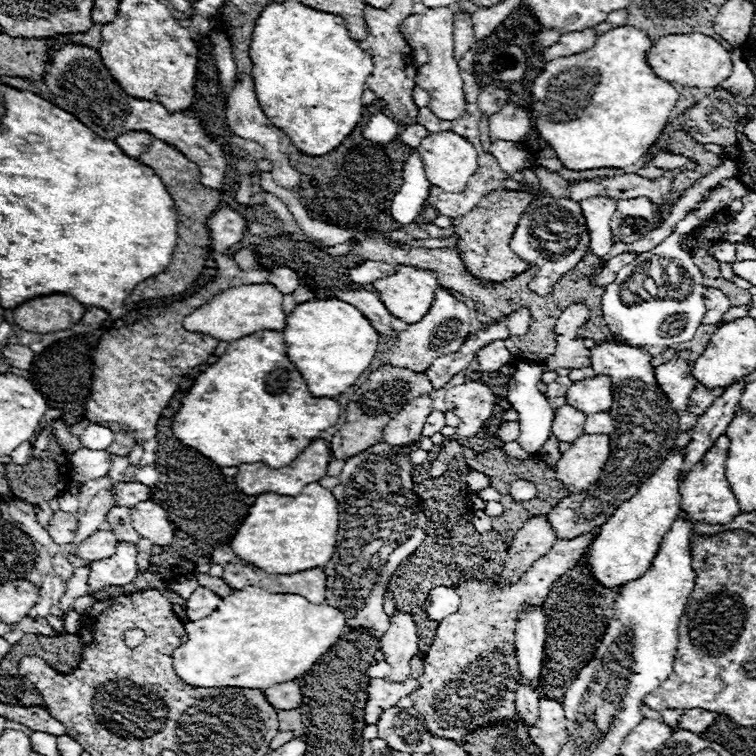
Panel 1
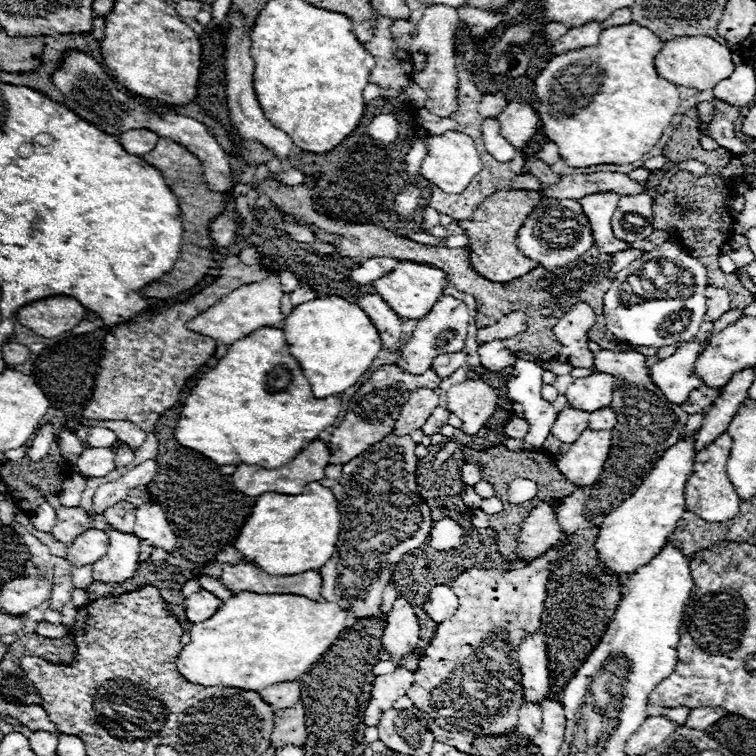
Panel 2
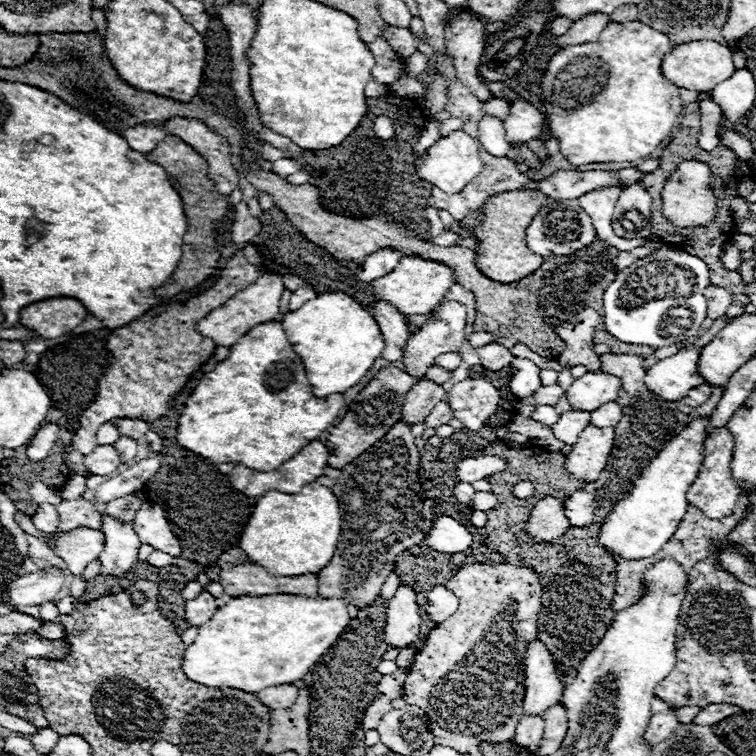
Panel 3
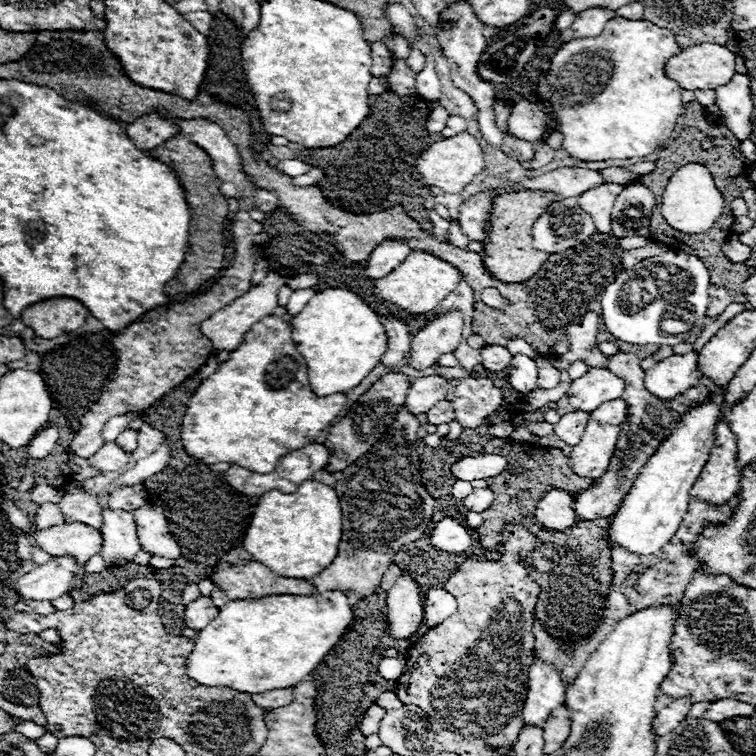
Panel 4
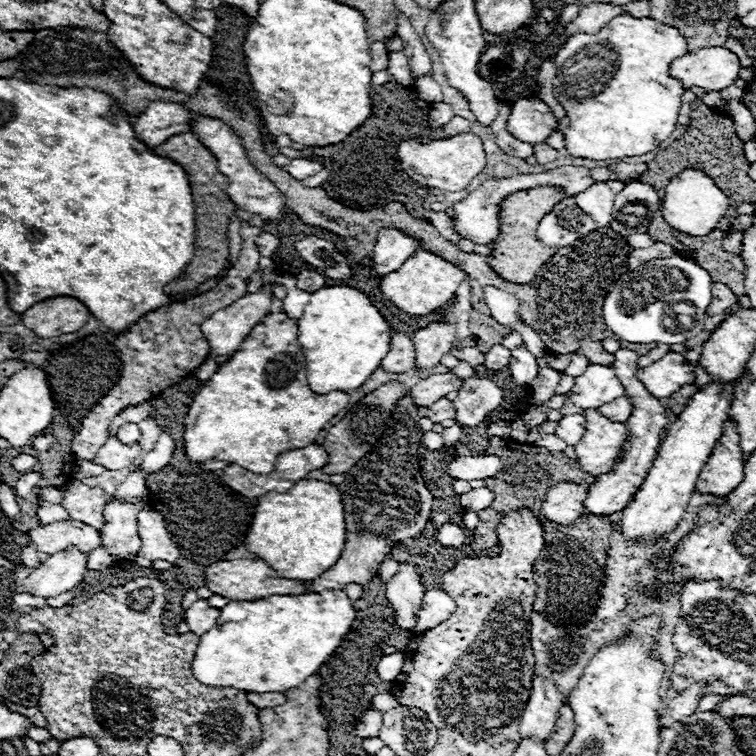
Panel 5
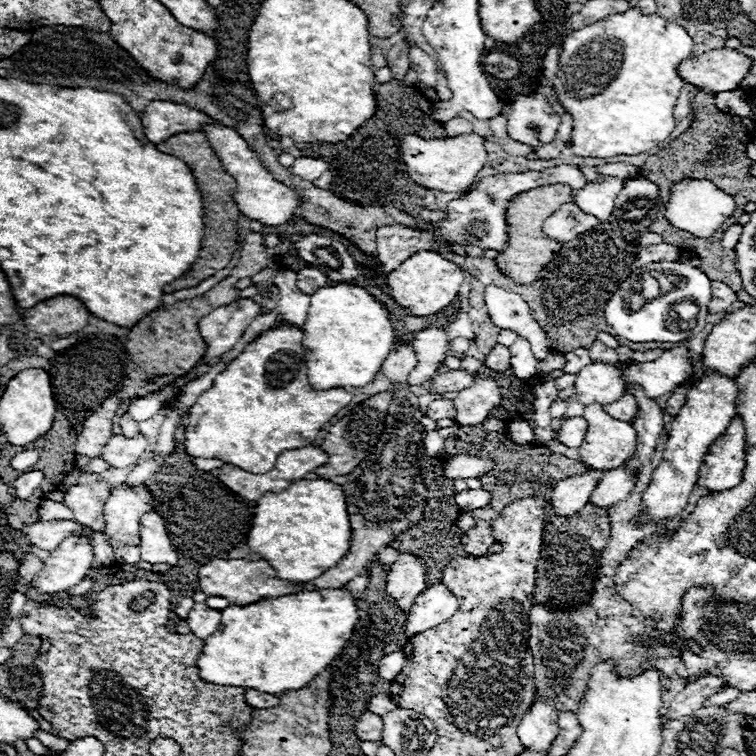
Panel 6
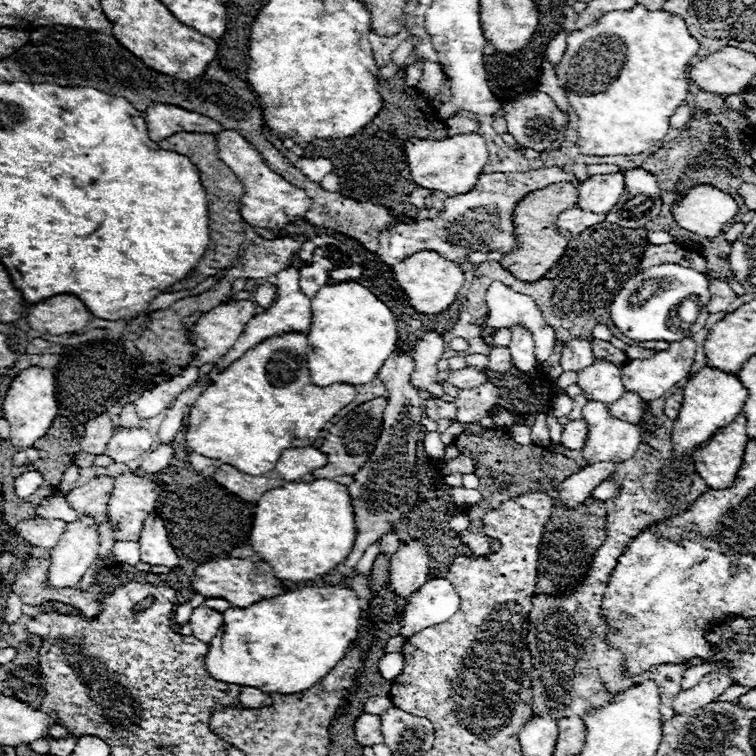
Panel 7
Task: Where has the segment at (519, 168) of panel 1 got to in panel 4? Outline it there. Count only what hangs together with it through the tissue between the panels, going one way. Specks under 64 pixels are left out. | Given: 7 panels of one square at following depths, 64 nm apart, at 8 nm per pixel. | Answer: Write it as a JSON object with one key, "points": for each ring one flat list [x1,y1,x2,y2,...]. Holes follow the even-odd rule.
{"points":[[456,2,452,6,448,6,442,14,440,14,440,22,438,22,438,44,442,48,442,54,450,66,450,74,452,74,452,82,454,86,462,88,466,94,470,94,470,98,476,102,476,108,478,108,478,124,480,124,480,132,484,136,484,140,494,146,494,148,502,148,502,138,504,134,500,132,500,128,496,126,496,120,494,120,494,90,492,90,492,84,490,82,484,82,480,76,478,76,478,60,482,56,482,52,486,50,486,38,482,34,484,30,484,24,476,18,472,6,468,2]]}

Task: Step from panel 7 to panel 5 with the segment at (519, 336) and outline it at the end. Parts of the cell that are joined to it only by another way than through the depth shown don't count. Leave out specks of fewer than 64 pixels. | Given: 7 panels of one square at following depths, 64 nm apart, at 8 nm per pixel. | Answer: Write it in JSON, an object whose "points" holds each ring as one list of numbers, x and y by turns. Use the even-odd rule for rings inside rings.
{"points":[[518,348,512,350,512,358,510,358,510,372,516,384,520,386,532,386,532,382,538,376,538,366,536,366,536,358,526,350,526,348]]}

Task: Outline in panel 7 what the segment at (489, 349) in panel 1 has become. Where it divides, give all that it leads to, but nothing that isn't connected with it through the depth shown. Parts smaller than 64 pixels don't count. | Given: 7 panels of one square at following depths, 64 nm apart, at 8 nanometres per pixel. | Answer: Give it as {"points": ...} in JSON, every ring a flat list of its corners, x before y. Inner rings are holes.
{"points":[[498,346,492,348,488,354,488,370,496,370,496,372,508,372,512,368,512,356,510,350,506,346]]}

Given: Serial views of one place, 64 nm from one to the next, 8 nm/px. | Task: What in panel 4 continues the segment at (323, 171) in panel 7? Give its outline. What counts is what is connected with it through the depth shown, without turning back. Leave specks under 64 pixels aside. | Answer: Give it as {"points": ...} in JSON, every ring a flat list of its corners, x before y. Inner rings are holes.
{"points":[[282,160,278,162,276,166,282,174,288,174,288,176,298,176,298,174,306,174,312,166,310,164,304,164,300,160]]}

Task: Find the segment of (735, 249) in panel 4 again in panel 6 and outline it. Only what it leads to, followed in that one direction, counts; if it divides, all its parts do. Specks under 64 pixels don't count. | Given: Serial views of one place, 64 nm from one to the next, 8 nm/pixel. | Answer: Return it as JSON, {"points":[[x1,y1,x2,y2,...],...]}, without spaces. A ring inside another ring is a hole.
{"points":[[732,224,726,232,724,232,724,238,722,238,722,246,724,248,730,248,734,250,738,240,740,240,740,234,742,234,742,226,740,224]]}

